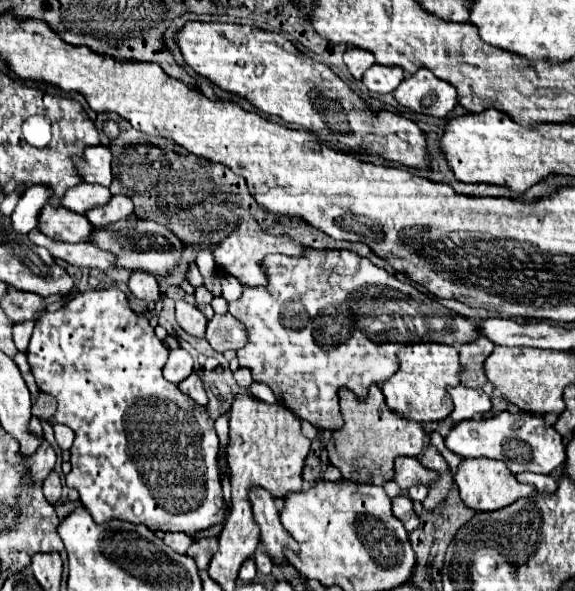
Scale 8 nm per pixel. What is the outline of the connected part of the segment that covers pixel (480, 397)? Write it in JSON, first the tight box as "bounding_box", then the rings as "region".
{"bounding_box":[422,385,491,437],"region":[[[457,385],[457,387],[451,387],[449,395],[451,395],[453,405],[455,405],[453,413],[441,422],[422,424],[427,437],[431,433],[435,433],[441,423],[451,423],[451,421],[463,421],[463,419],[479,417],[479,415],[485,415],[491,409],[491,397],[489,397],[489,391],[485,391],[485,389],[469,389],[469,387]]]}

